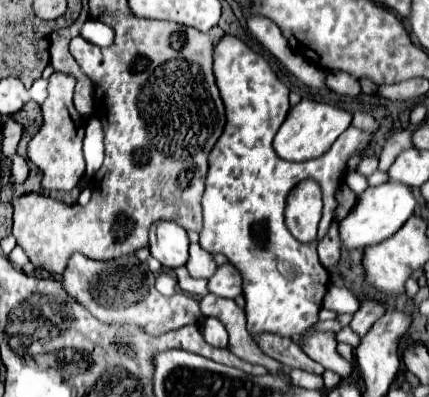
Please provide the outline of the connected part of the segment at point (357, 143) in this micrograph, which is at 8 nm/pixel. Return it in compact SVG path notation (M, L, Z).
M224 35L214 51L214 75L228 121L208 159L210 169L202 197L204 227L200 231L200 245L208 253L226 255L228 263L240 271L250 333L292 335L290 339L304 347L304 337L316 331L338 333L342 325L338 321L318 321L330 273L320 265L316 243L300 243L288 231L284 219L286 199L308 177L324 189L324 213L318 227L318 239L322 239L334 221L338 207L336 191L344 183L344 167L352 155L368 147L374 135L350 125L322 157L310 163L284 161L272 149L272 139L290 109L288 87L276 77L268 61L238 37Z

